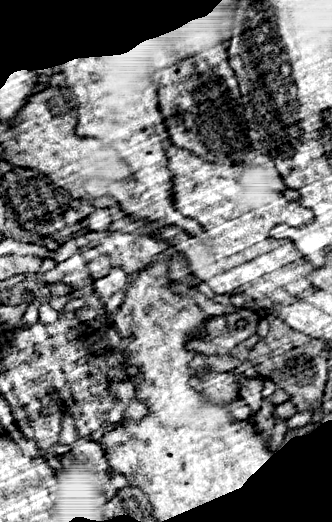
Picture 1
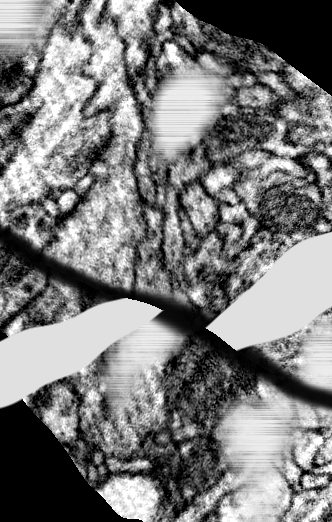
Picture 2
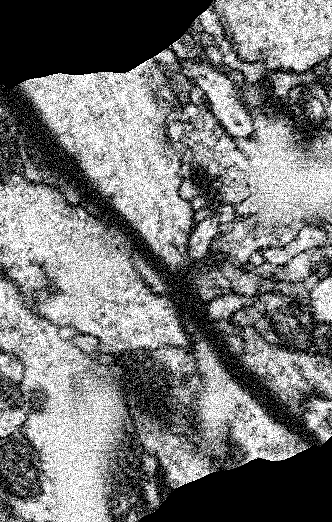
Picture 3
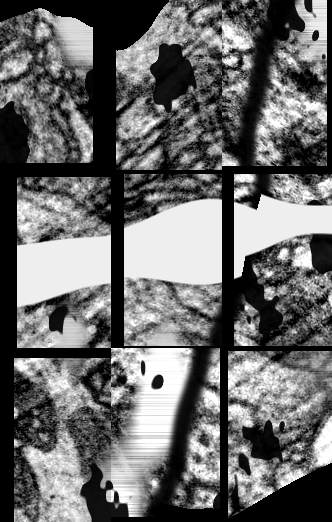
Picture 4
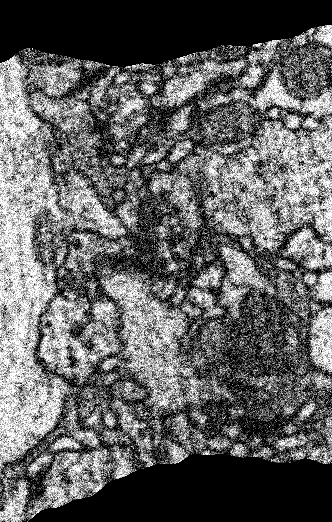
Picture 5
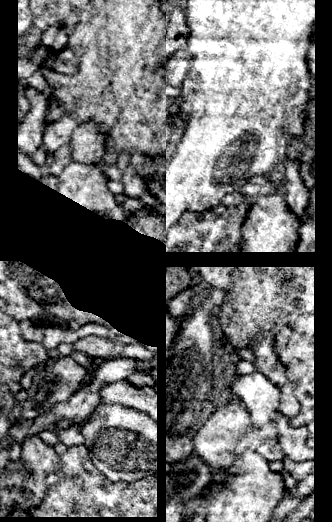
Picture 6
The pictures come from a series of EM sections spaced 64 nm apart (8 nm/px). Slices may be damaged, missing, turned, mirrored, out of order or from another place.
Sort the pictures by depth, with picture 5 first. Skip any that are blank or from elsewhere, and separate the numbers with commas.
5, 6, 2, 4, 1, 3

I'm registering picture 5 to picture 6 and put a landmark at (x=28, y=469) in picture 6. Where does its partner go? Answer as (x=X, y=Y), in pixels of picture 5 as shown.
(x=165, y=200)

